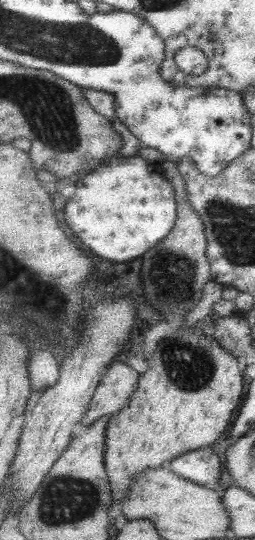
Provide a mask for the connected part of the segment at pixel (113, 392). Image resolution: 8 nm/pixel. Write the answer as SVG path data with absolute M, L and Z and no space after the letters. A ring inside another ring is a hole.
M121 361L110 365L96 389L87 415L82 420L82 428L88 428L99 418L118 414L126 408L139 389L141 375Z

